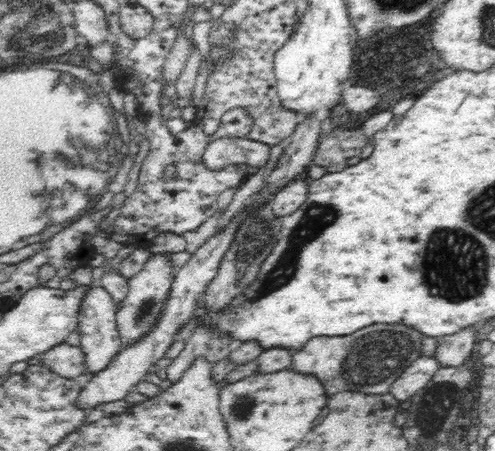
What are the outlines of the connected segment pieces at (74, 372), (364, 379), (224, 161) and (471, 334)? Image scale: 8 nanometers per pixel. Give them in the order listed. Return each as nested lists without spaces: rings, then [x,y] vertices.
[[[67,343],[56,344],[48,352],[42,354],[42,364],[64,378],[76,378],[86,374],[84,351]]]
[[[376,324],[340,338],[312,338],[304,348],[293,351],[291,366],[300,374],[313,374],[324,385],[326,396],[339,392],[362,392],[384,394],[396,378],[420,357],[422,339],[426,337],[417,330],[400,324]]]
[[[224,136],[209,142],[203,153],[203,163],[217,171],[228,165],[247,165],[260,168],[266,165],[270,156],[270,146],[258,140]]]
[[[468,326],[456,334],[437,338],[433,357],[439,362],[440,367],[464,367],[468,359],[476,357],[475,350],[478,349],[476,329],[475,326]]]

